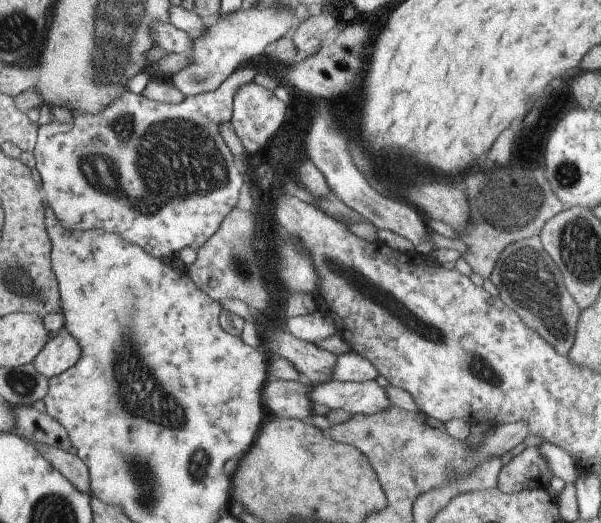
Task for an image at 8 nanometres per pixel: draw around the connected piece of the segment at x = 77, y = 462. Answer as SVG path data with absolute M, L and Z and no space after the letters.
M42 442L32 443L36 445L39 452L44 455L56 470L59 470L68 478L82 493L91 491L91 473L86 462L74 453L68 453L65 449L57 448Z

